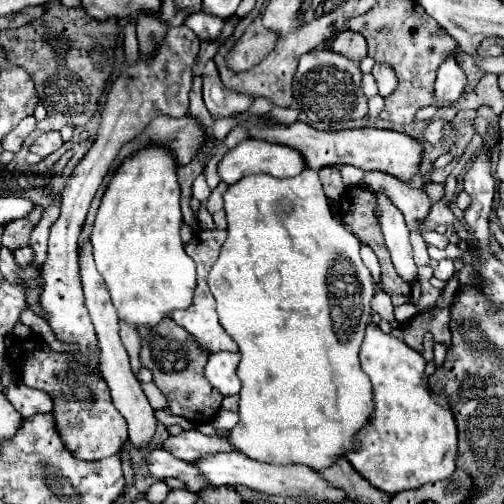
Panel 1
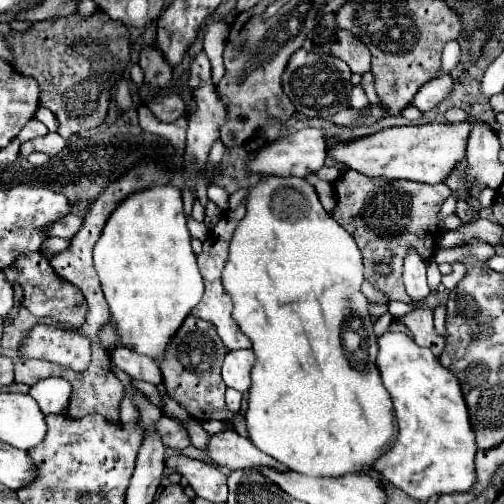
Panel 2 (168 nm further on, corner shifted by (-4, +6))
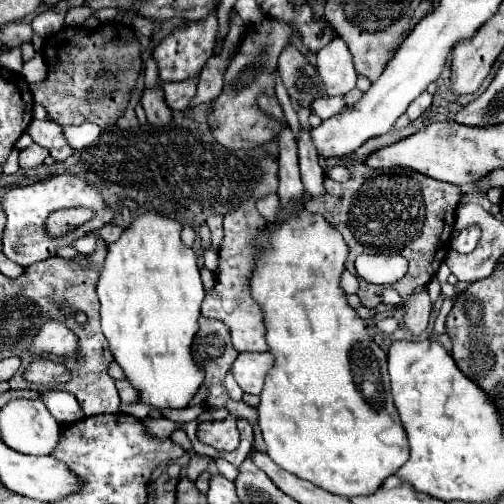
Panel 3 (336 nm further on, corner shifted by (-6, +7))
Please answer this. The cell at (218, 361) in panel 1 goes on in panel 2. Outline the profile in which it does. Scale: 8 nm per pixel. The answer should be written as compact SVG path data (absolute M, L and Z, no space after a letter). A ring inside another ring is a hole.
M233 350L223 360L223 382L229 388L235 388L239 392L247 392L251 386L251 366L255 362L253 350Z

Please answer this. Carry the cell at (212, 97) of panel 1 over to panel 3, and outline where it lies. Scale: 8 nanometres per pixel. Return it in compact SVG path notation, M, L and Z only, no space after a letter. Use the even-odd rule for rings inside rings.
M181 81L181 83L161 83L163 97L169 109L177 111L191 103L191 99L197 93L197 85L193 81Z

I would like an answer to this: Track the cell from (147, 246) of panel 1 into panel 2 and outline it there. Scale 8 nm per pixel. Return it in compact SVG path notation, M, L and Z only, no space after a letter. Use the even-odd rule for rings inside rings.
M153 186L141 192L129 194L125 202L117 204L117 210L107 218L101 238L95 244L93 260L101 280L101 288L113 318L117 320L123 344L139 354L157 360L169 342L169 338L183 324L185 316L203 296L203 278L199 274L195 252L191 250L191 234L183 214L181 192L175 186Z

